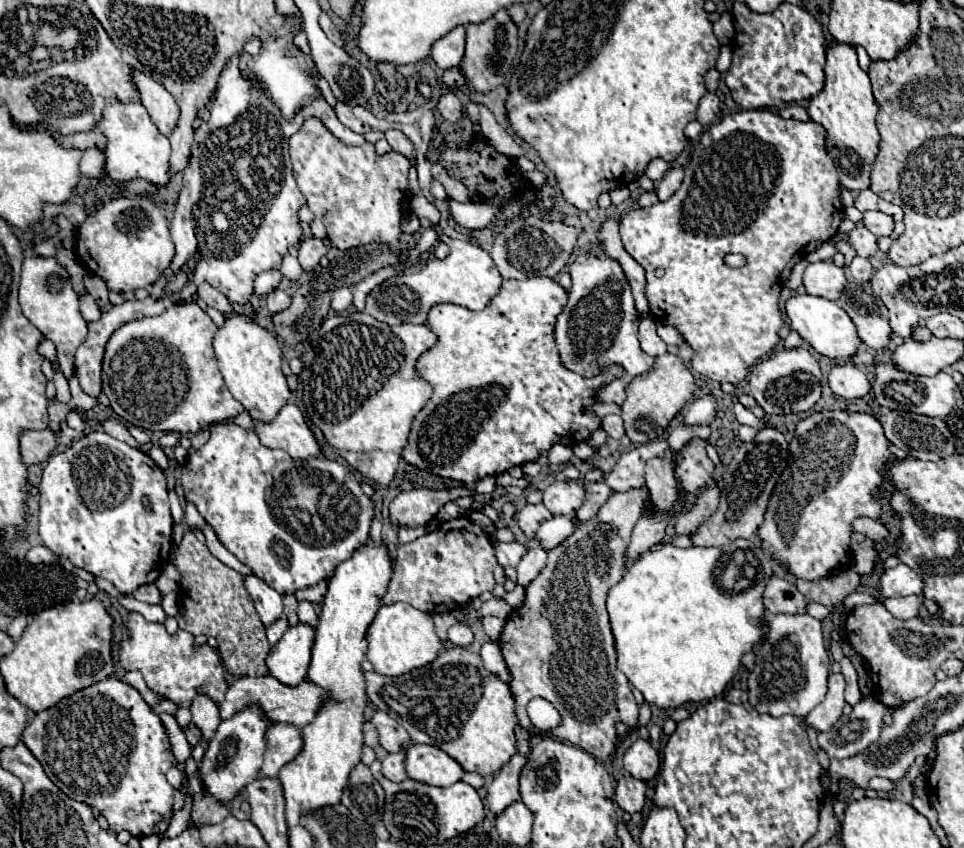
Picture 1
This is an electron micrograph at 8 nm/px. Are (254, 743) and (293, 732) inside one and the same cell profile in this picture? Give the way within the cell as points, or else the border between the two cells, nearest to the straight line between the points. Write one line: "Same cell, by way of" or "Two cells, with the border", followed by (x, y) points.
Two cells, with the border (259, 777), (259, 771), (263, 764), (263, 755), (265, 752), (264, 736), (265, 731), (269, 728), (269, 725)

